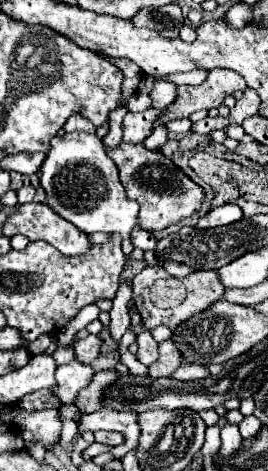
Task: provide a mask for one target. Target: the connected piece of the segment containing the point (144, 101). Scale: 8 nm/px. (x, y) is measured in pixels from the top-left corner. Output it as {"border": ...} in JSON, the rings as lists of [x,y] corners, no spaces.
{"border":[[[135,93],[126,104],[126,108],[130,112],[140,112],[149,109],[152,100],[149,95]]]}

